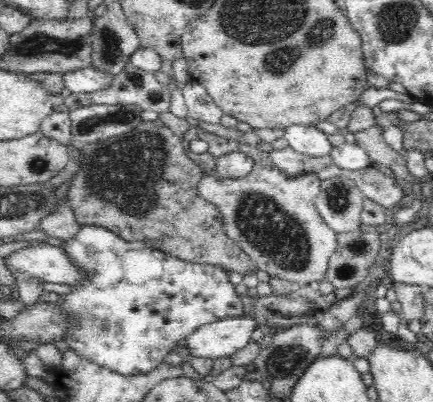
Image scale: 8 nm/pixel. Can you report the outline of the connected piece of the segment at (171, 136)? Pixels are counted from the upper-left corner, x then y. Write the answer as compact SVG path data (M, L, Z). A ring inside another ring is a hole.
M155 120L143 121L135 127L135 129L127 131L127 133L123 133L117 137L105 139L105 141L97 141L97 143L89 143L89 145L79 146L79 152L81 152L81 165L79 165L77 175L71 179L71 187L69 187L66 196L70 208L74 211L77 223L81 226L89 225L105 228L105 230L113 232L113 234L125 239L125 241L149 241L157 248L157 250L163 251L165 254L173 255L185 262L211 265L241 275L256 274L258 268L255 266L255 263L253 263L249 256L245 254L245 251L242 251L241 248L239 248L239 245L237 245L235 241L232 241L232 239L225 234L224 221L221 219L217 206L213 206L211 202L208 202L199 196L197 187L199 187L199 181L205 177L205 174L203 174L203 168L197 165L197 163L188 156L181 141L182 138L175 135L175 133L173 133L164 123Z

